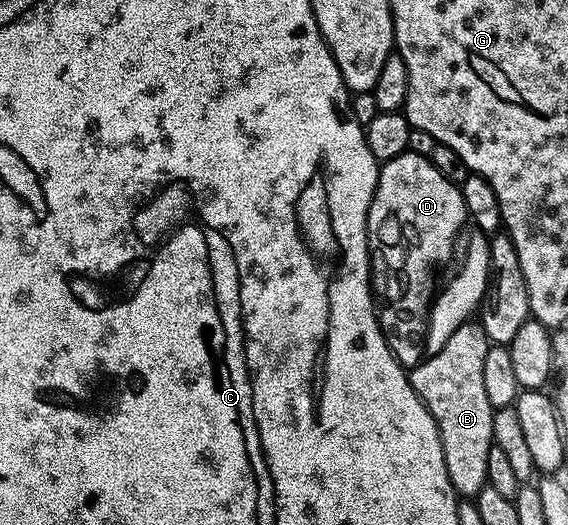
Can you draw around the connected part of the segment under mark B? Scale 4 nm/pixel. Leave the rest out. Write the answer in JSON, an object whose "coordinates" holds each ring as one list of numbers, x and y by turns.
{"coordinates":[[480,323,466,324,452,336,448,345,435,357,427,356,425,362,415,373,409,374,412,387,419,399,426,404,432,419,436,419,436,427,440,431,440,439,444,443,444,459,448,463,448,475,454,484,459,498,477,498,490,480,489,467,492,454,495,452,494,415,496,410,489,403,487,388,484,387,484,363,492,346,491,334,484,331]]}

